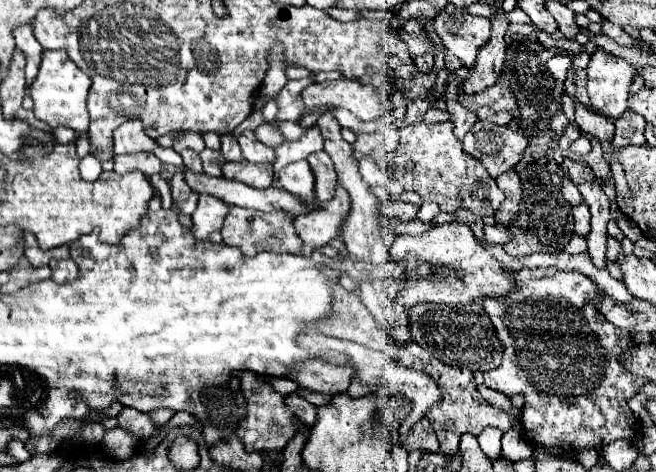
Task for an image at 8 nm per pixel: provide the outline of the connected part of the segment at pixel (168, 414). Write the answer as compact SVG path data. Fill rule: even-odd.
M157 409L157 411L149 411L149 417L151 417L151 421L153 421L157 427L165 425L173 415L175 415L175 411L171 411L171 409Z

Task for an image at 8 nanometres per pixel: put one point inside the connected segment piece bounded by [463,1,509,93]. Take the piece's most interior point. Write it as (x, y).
(488, 66)

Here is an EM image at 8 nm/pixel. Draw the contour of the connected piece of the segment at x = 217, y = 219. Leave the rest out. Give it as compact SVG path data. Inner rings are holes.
M199 197L195 215L193 215L193 235L197 239L207 239L209 233L221 231L223 219L229 213L229 205L217 197Z

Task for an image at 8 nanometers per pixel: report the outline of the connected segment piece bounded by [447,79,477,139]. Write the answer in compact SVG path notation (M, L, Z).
M453 79L453 81L447 83L447 111L451 115L451 123L455 125L455 129L453 129L455 137L463 139L465 133L471 131L473 123L477 121L477 115L457 103L457 99L455 99L457 89L459 89L459 81L457 79Z

